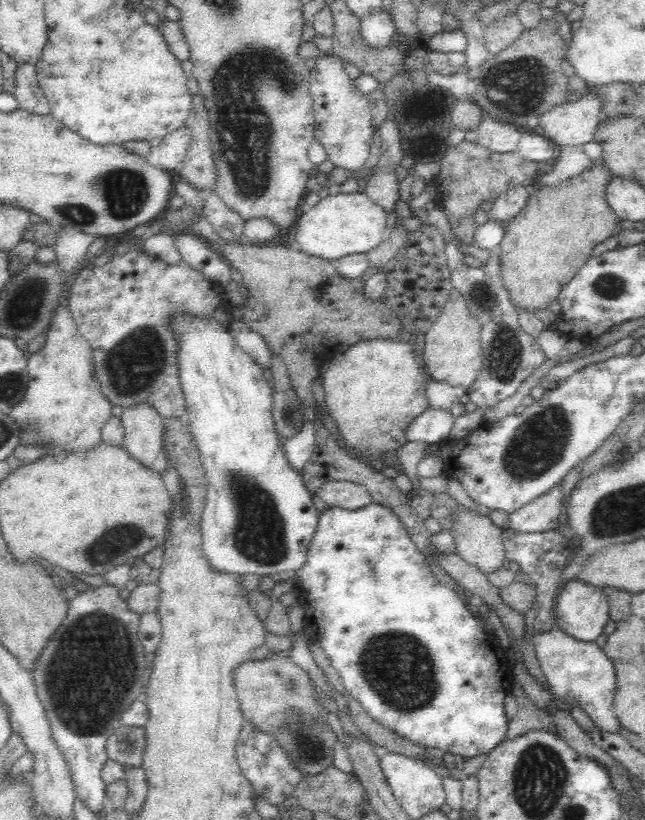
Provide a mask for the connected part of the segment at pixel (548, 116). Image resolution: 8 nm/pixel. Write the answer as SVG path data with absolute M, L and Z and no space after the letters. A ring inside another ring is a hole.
M587 90L576 101L565 101L539 118L537 130L555 145L578 146L594 140L594 130L603 117L597 92Z

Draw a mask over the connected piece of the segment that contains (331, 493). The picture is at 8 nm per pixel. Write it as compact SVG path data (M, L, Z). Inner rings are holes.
M326 481L315 492L329 506L356 510L374 503L365 486L350 481Z

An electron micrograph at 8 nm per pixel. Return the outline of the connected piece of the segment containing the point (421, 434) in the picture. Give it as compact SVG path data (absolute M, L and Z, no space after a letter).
M430 407L404 428L406 442L434 444L447 440L454 419L455 416L450 411Z

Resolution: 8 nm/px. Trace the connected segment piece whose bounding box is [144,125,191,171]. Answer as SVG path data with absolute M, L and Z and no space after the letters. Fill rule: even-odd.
M180 126L163 137L162 142L144 155L146 161L154 167L165 171L176 170L182 165L182 160L191 143L191 130L186 126Z

